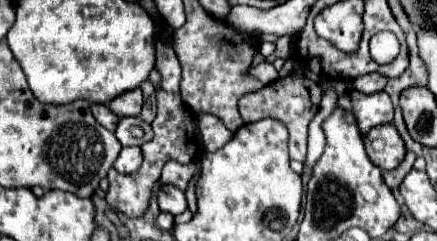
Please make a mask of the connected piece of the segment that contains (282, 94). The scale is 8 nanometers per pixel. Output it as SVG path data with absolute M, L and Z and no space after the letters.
M288 75L288 77L282 77L282 79L276 79L274 83L262 87L260 91L254 91L254 93L246 93L240 97L240 115L244 119L244 123L254 123L258 119L276 119L276 121L282 121L290 133L290 139L288 139L288 147L290 147L290 159L296 159L300 163L304 163L306 159L306 135L308 135L308 123L312 121L312 117L316 115L318 111L318 105L320 105L320 99L322 99L322 89L306 79L306 77L294 77L294 75Z

